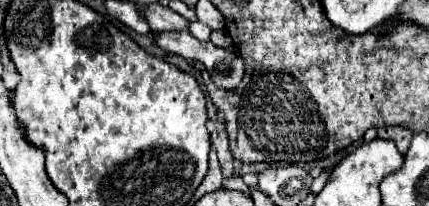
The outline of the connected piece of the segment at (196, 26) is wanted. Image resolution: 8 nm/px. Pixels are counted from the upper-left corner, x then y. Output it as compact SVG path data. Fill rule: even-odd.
M193 22L193 24L189 26L189 32L191 32L197 40L209 40L209 36L211 36L211 28L209 28L207 24L201 24L201 22Z

